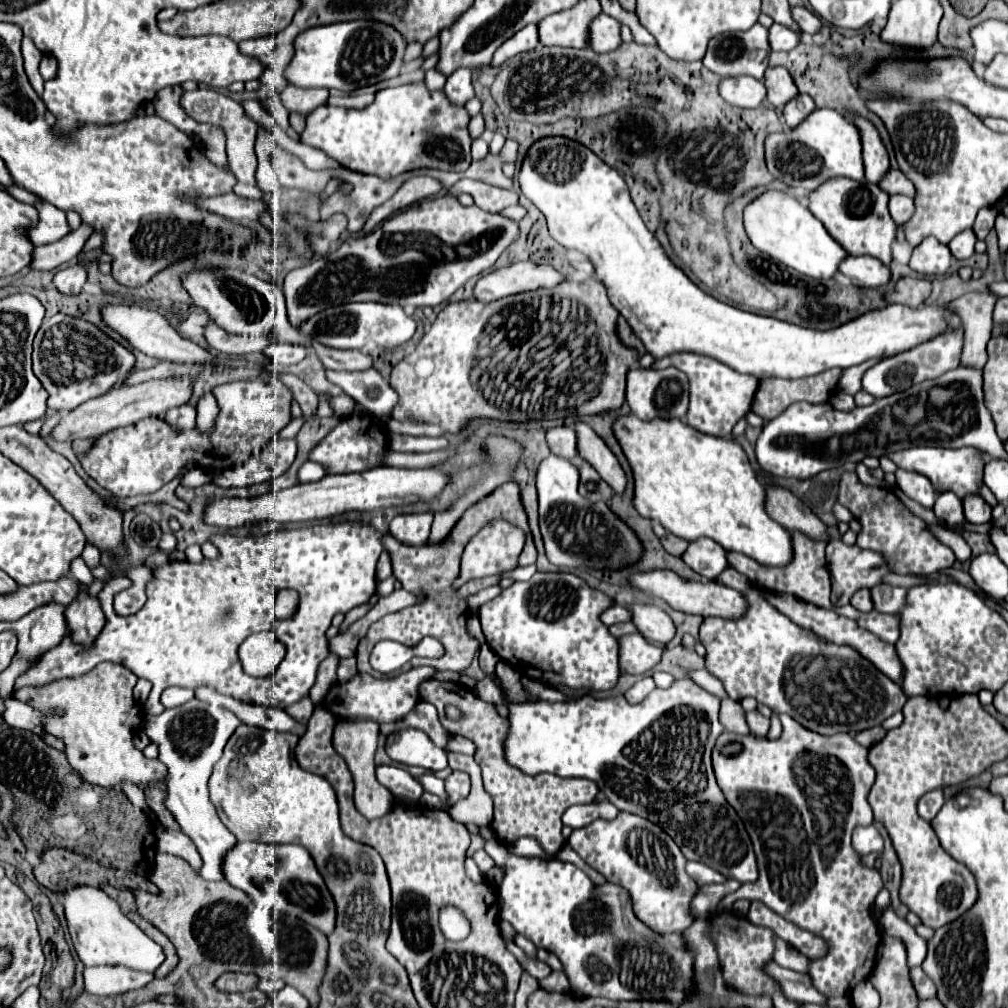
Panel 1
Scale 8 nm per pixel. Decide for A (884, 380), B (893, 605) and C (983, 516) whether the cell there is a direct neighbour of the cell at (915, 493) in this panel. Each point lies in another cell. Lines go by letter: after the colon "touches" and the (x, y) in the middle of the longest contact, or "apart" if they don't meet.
A: apart
B: apart
C: apart

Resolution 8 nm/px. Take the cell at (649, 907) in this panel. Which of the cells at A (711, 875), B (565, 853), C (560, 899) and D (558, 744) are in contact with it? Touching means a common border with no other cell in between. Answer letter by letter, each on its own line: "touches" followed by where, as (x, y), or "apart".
A: touches (689, 876)
B: touches (576, 852)
C: touches (636, 915)
D: touches (661, 827)

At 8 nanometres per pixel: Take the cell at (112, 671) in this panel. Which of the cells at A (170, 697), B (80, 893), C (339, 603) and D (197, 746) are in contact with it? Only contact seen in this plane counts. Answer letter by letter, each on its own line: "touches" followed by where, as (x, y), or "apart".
A: apart
B: apart
C: touches (81, 674)
D: touches (165, 767)

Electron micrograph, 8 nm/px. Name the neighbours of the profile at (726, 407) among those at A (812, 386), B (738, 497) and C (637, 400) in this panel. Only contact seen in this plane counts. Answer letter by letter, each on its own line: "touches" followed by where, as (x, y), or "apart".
A: touches (754, 394)
B: touches (705, 432)
C: touches (688, 384)

